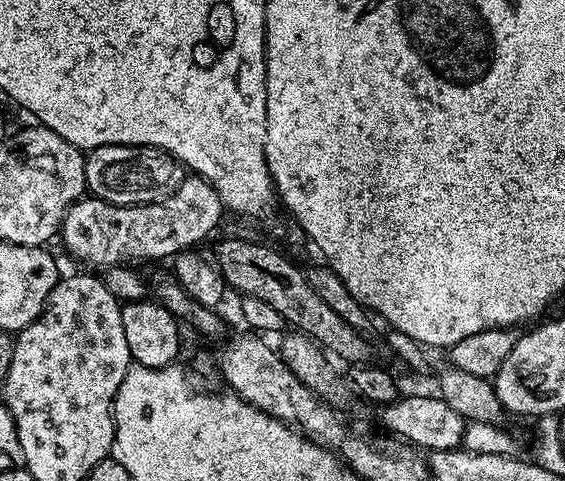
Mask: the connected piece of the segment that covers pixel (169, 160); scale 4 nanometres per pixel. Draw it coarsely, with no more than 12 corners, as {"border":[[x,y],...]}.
{"border":[[160,148],[85,156],[87,192],[110,204],[172,196],[185,169]]}

